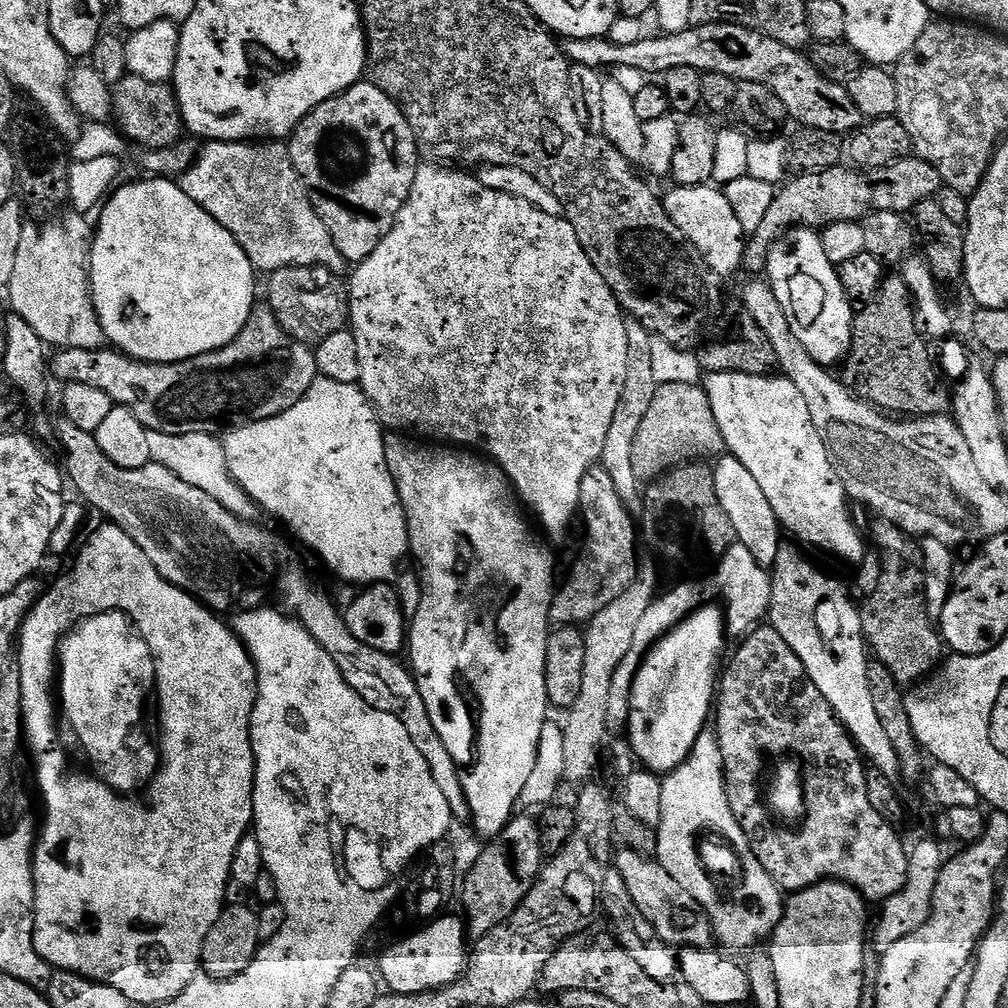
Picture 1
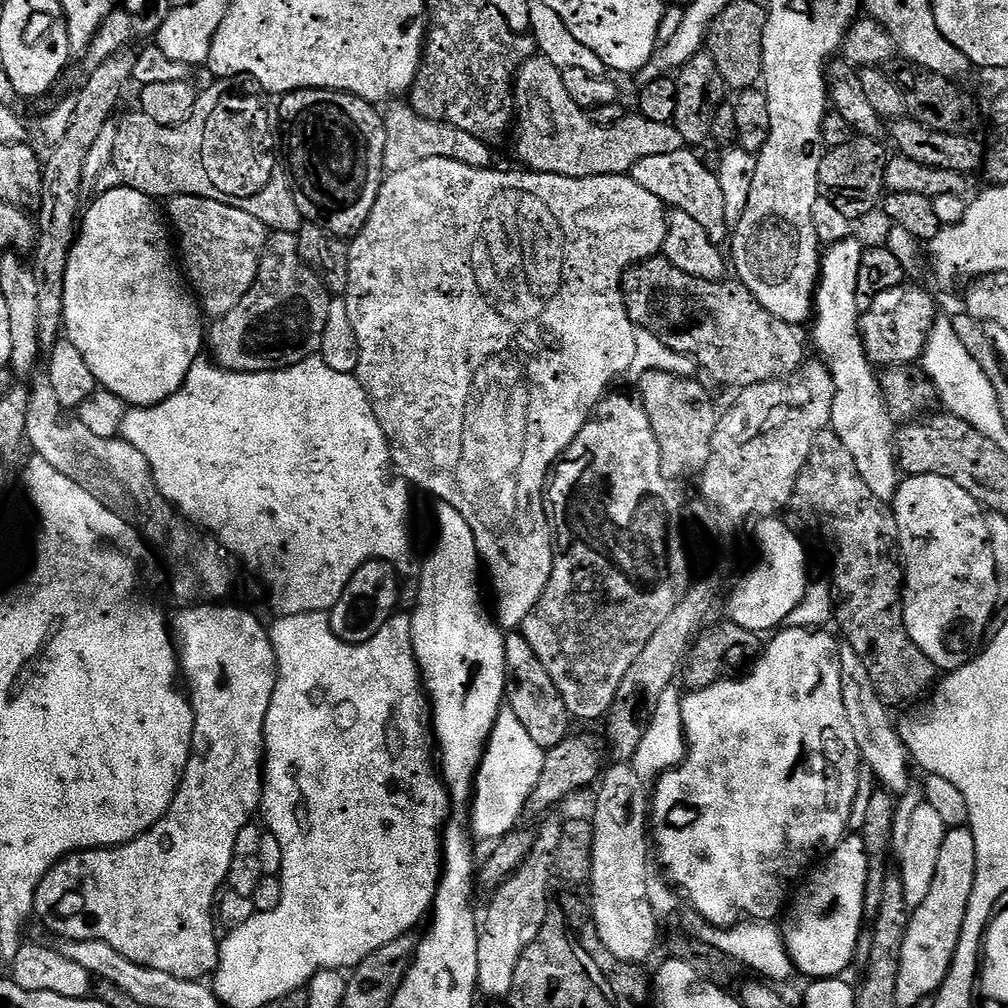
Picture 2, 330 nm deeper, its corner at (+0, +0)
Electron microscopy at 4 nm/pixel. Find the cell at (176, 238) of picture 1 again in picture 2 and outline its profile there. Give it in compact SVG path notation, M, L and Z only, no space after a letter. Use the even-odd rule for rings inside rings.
M127 186L111 188L108 192L100 192L92 205L87 205L82 219L78 224L76 243L70 250L70 258L66 266L66 294L64 295L64 332L72 334L76 328L76 336L71 337L74 346L78 346L78 354L86 358L86 366L90 366L90 374L94 374L97 385L103 391L114 394L132 408L153 408L164 400L170 398L186 382L190 374L190 366L201 359L206 348L206 323L202 309L189 285L186 283L185 273L178 263L177 253L174 251L174 240L170 235L169 225L165 217L156 209L157 201L151 196L142 194L138 190Z

